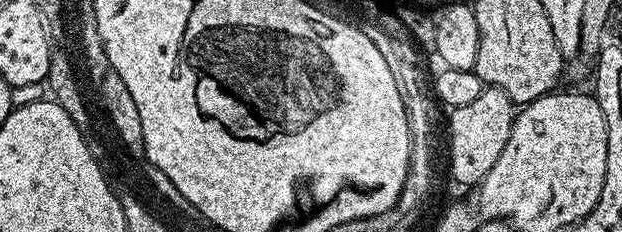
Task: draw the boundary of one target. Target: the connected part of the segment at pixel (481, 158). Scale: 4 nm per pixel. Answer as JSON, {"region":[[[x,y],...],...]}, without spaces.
{"region":[[[486,87],[476,97],[476,101],[471,101],[468,105],[460,105],[449,112],[450,115],[450,171],[454,174],[454,179],[458,183],[471,183],[477,185],[482,182],[488,169],[496,165],[496,157],[504,153],[504,145],[510,136],[510,130],[514,124],[516,114],[516,104],[510,100],[508,93],[504,93],[498,87]]]}

